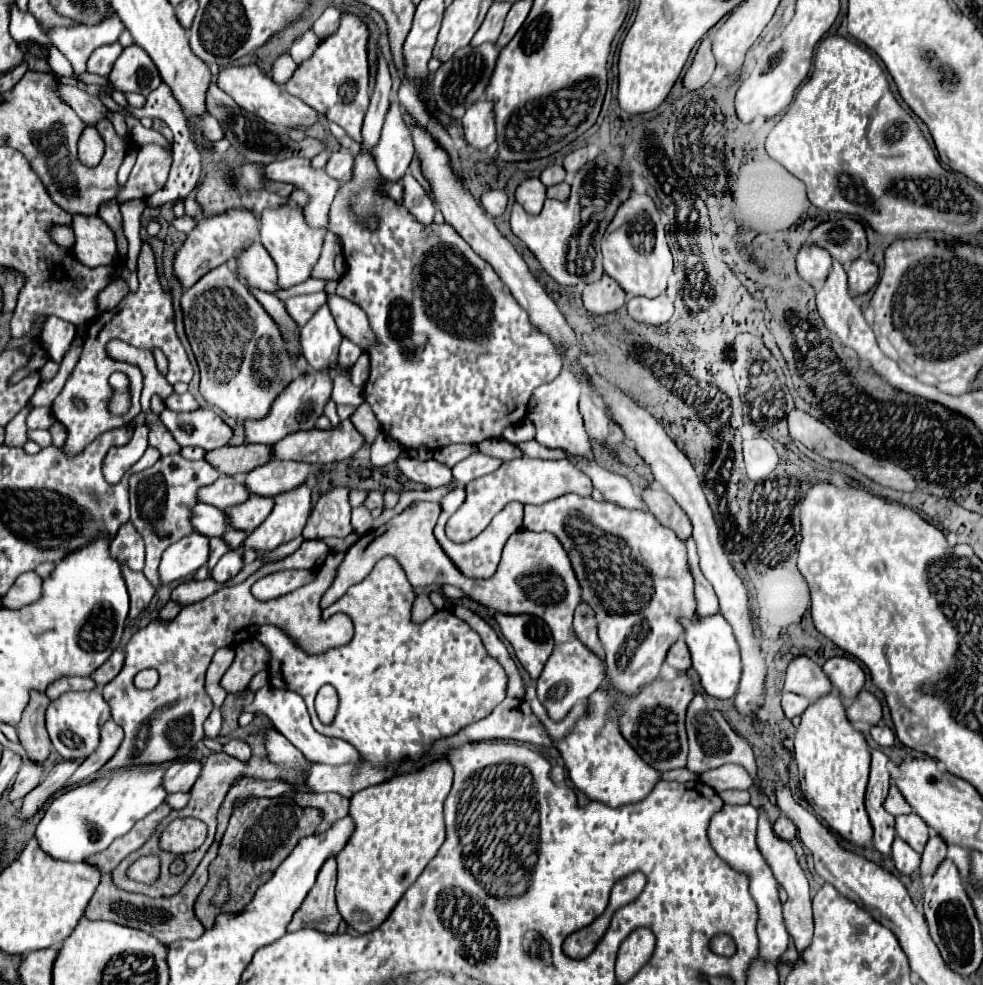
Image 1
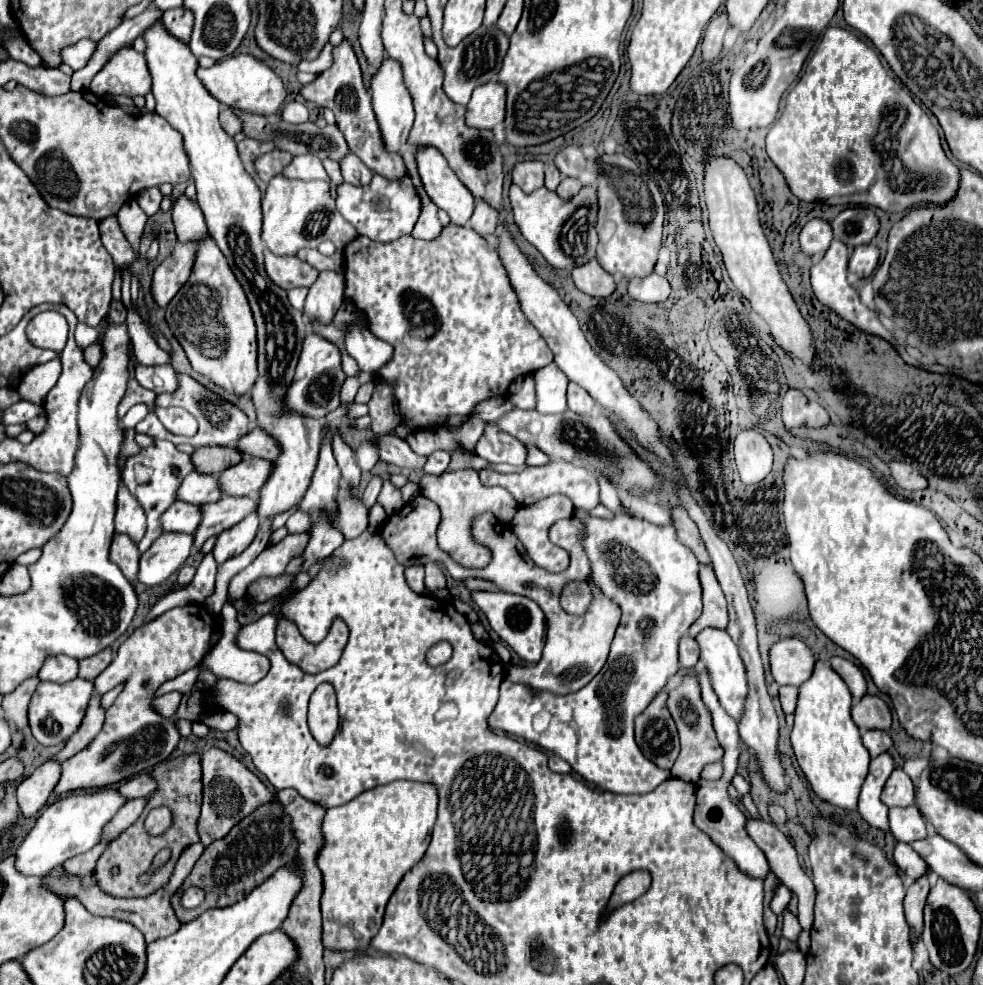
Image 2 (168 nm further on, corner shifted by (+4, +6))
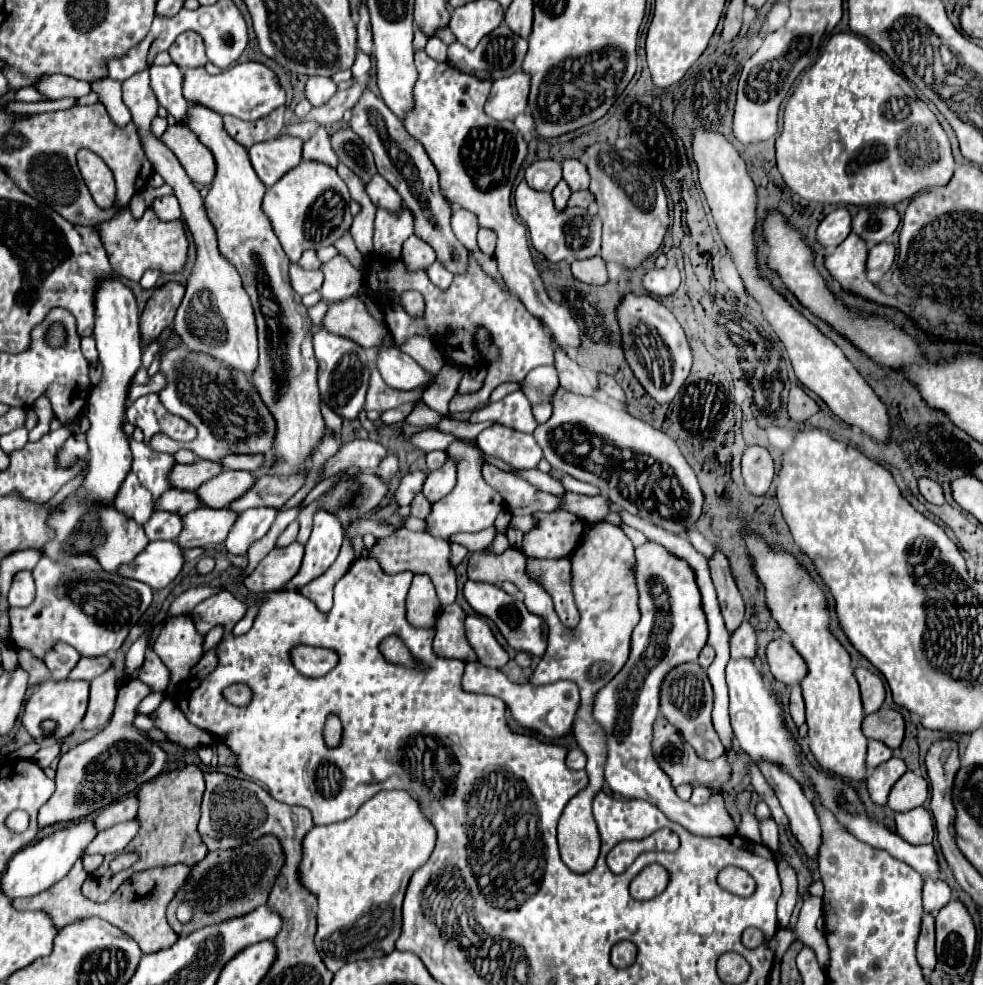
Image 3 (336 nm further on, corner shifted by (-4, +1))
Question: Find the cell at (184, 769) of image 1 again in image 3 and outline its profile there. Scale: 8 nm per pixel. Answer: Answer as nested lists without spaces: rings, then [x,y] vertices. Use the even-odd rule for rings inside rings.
[[[128,795],[108,807],[104,807],[96,817],[96,825],[98,825],[98,831],[104,831],[108,829],[110,825],[116,825],[116,823],[122,823],[122,821],[128,821],[128,819],[134,819],[138,813],[138,797],[136,795]]]

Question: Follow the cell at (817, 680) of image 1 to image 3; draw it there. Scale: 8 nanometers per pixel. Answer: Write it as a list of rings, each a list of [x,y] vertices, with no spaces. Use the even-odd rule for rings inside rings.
[[[786,637],[770,641],[768,649],[766,649],[766,657],[768,657],[770,673],[778,681],[782,681],[782,683],[786,683],[790,687],[798,685],[808,675],[806,661],[794,649],[794,645],[790,643],[790,639],[786,639]]]

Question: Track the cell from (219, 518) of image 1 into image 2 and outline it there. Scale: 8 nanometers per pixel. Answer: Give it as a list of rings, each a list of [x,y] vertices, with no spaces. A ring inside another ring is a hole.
[[[176,502],[160,518],[162,532],[186,532],[192,534],[200,524],[200,506]]]

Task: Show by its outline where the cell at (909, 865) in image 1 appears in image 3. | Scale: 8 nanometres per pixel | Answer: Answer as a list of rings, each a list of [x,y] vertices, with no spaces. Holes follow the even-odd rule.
[[[924,877],[922,899],[924,899],[924,911],[936,915],[942,909],[942,905],[946,905],[952,899],[950,897],[950,887],[942,879]]]

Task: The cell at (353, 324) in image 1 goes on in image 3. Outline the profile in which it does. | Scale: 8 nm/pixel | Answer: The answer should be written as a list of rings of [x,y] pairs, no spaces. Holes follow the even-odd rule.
[[[380,347],[374,365],[380,371],[382,379],[396,389],[428,387],[434,379],[428,377],[428,373],[424,373],[424,369],[420,369],[420,365],[398,347]]]

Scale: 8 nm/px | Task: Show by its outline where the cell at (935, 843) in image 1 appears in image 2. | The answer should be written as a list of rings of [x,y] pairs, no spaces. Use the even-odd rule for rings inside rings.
[[[922,876],[908,888],[908,894],[904,898],[906,922],[916,938],[920,938],[920,928],[924,926],[924,904],[928,892],[930,892],[930,876]]]

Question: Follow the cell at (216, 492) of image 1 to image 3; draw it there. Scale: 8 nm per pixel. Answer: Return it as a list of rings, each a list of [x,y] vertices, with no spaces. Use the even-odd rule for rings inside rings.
[[[172,489],[172,493],[164,493],[164,497],[160,499],[160,505],[156,505],[156,509],[164,509],[164,511],[186,515],[186,513],[198,509],[200,505],[202,505],[202,501],[194,491]]]

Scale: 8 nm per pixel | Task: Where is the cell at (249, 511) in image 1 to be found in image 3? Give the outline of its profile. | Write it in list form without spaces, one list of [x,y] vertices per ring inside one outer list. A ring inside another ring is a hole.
[[[200,507],[184,515],[184,529],[176,541],[184,549],[220,545],[226,541],[228,531],[236,523],[238,515],[240,513],[230,507],[222,507],[222,509]]]

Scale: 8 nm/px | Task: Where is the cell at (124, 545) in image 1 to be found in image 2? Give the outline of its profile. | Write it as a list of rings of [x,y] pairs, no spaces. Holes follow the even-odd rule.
[[[124,484],[118,490],[118,502],[116,502],[116,532],[128,534],[134,542],[140,542],[146,532],[146,516],[144,508],[140,508],[138,500],[124,488]]]

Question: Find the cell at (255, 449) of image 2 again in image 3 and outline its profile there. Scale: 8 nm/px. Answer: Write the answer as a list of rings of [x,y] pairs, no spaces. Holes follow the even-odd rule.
[[[228,455],[220,461],[226,469],[236,469],[236,471],[256,471],[264,463],[264,455]]]

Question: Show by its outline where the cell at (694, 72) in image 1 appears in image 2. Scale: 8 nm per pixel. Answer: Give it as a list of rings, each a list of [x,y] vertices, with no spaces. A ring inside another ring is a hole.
[[[726,12],[714,16],[704,32],[704,40],[702,40],[702,58],[706,62],[712,62],[718,58],[720,50],[722,50],[722,38],[728,30],[728,16]]]

